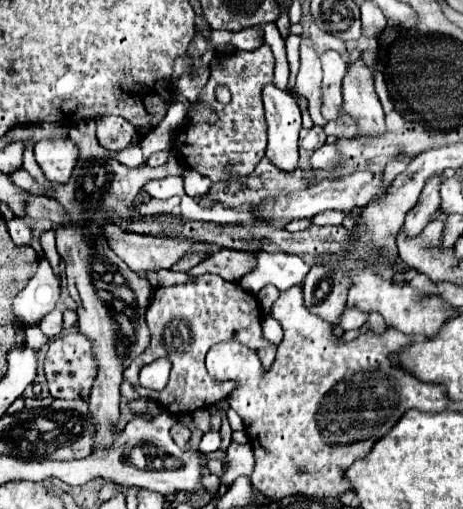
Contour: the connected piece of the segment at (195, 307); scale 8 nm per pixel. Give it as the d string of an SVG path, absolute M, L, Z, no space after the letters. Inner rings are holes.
M203 274L199 278L191 278L185 284L157 288L147 308L147 326L151 330L151 344L131 362L123 376L137 388L143 398L159 402L173 416L209 408L233 392L235 382L217 382L205 370L205 354L213 344L223 340L237 340L261 356L265 370L271 368L277 352L277 346L263 336L261 308L257 298L245 292L237 282L227 282L217 274ZM161 356L169 358L173 364L171 378L161 392L145 390L139 386L139 370Z

